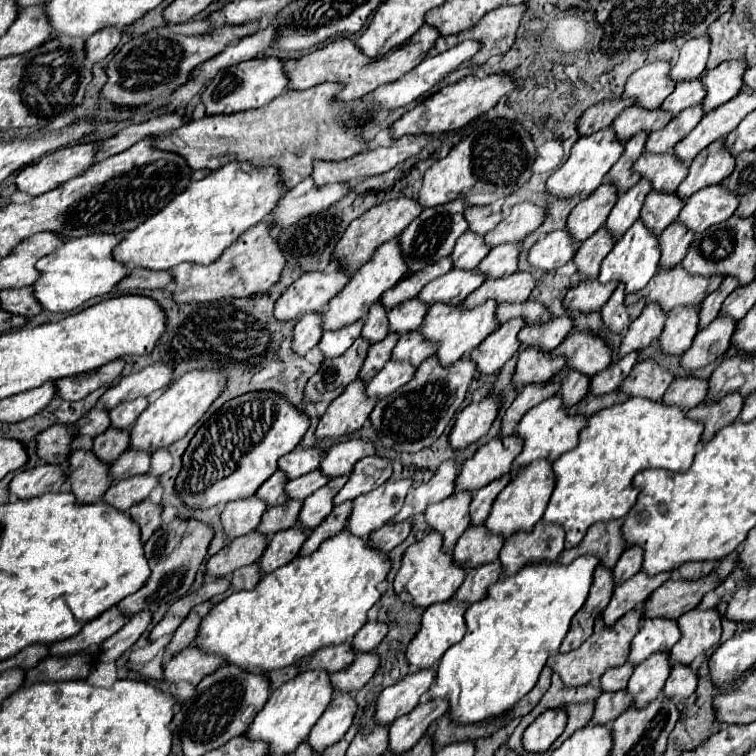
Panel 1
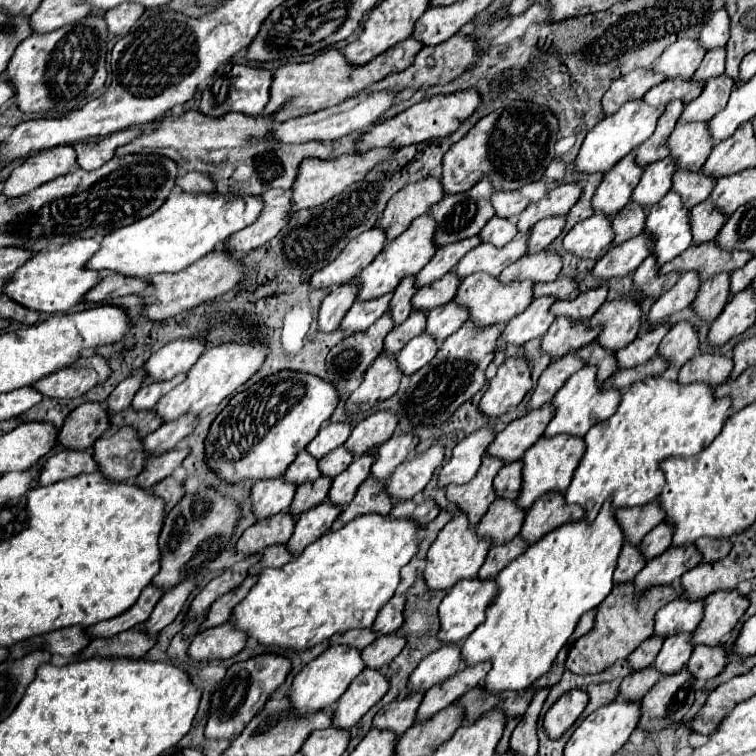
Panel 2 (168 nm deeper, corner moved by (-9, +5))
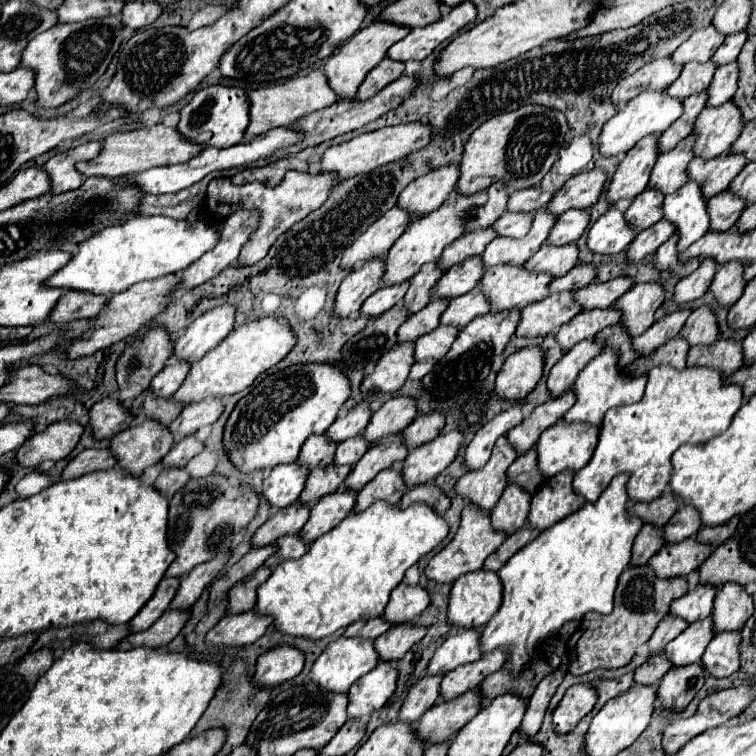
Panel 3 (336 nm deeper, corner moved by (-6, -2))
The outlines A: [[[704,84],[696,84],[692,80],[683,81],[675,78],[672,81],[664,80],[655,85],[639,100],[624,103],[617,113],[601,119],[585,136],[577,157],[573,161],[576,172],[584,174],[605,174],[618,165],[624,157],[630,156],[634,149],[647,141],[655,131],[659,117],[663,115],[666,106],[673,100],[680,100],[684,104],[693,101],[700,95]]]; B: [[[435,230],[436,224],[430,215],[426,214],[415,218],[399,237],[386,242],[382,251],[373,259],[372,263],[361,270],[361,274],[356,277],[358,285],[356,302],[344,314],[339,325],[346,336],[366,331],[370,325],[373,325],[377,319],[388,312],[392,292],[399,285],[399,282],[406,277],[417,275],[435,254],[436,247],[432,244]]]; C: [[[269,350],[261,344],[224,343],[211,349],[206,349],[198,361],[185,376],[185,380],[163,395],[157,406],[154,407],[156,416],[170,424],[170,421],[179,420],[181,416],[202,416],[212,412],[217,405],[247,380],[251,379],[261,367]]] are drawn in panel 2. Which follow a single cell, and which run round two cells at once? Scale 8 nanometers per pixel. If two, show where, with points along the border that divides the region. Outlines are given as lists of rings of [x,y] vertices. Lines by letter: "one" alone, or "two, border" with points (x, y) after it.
A: two, border (642, 97), (651, 107), (665, 107)
B: two, border (391, 294), (387, 293), (370, 300), (356, 302)
C: one

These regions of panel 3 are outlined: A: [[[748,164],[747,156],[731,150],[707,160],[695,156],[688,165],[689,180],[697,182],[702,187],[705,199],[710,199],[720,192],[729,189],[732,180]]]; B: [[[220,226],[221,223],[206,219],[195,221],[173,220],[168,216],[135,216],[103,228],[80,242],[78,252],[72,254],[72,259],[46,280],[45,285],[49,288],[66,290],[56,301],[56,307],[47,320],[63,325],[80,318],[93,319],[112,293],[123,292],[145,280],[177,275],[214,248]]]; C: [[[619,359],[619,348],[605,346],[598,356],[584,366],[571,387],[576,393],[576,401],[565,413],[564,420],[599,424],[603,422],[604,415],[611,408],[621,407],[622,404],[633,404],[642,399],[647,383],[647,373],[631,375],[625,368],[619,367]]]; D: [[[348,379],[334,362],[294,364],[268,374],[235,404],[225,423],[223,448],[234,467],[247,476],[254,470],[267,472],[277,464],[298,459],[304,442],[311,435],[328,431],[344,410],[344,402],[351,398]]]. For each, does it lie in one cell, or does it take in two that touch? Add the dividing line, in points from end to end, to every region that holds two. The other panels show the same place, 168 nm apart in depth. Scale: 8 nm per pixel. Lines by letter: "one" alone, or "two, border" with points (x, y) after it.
A: one
B: two, border (66, 290), (87, 291), (91, 294), (102, 294), (107, 297)
C: one
D: one

